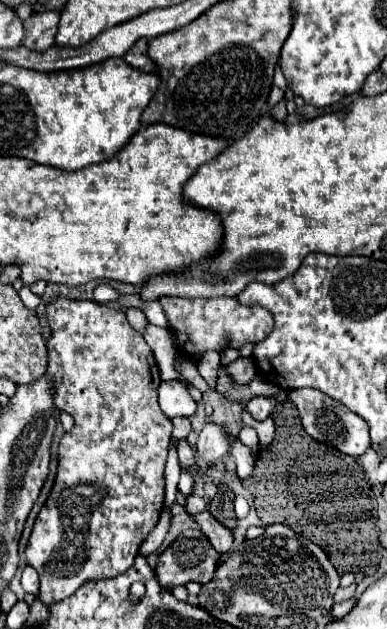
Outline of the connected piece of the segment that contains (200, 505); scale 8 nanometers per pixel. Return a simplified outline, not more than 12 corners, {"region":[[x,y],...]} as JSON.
{"region":[[188,495],[186,511],[200,513],[206,509],[206,499]]}

